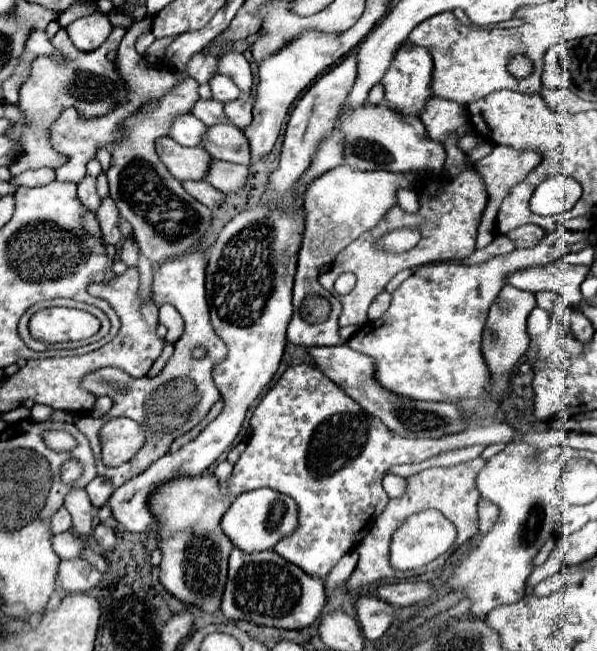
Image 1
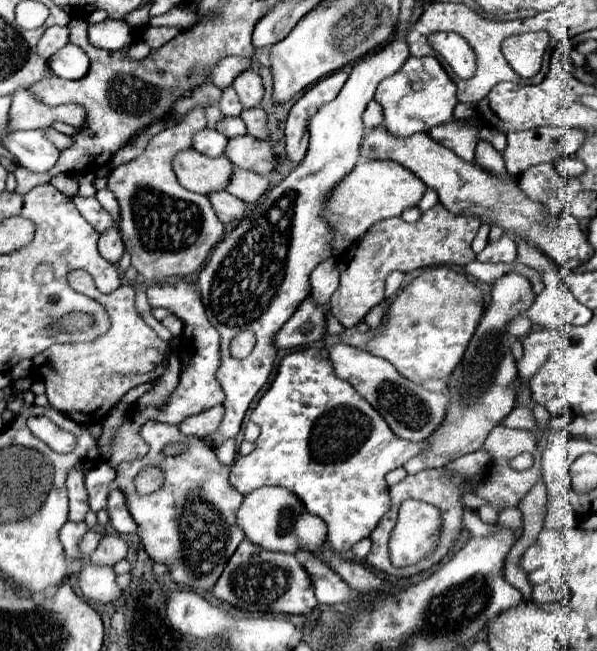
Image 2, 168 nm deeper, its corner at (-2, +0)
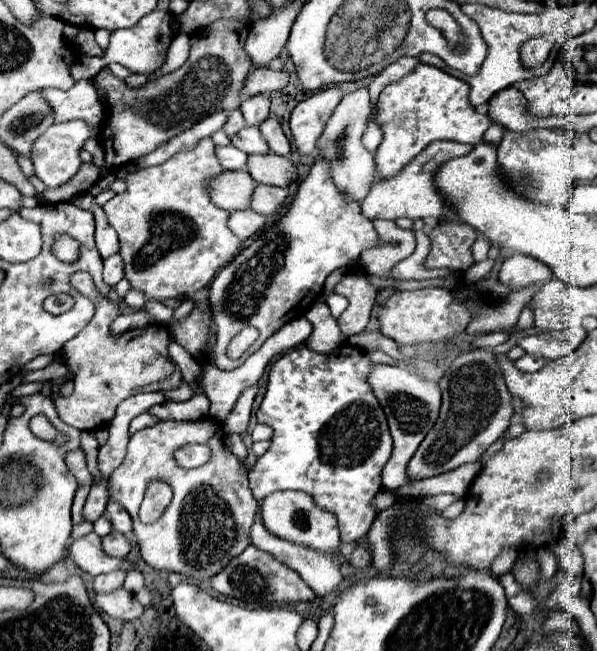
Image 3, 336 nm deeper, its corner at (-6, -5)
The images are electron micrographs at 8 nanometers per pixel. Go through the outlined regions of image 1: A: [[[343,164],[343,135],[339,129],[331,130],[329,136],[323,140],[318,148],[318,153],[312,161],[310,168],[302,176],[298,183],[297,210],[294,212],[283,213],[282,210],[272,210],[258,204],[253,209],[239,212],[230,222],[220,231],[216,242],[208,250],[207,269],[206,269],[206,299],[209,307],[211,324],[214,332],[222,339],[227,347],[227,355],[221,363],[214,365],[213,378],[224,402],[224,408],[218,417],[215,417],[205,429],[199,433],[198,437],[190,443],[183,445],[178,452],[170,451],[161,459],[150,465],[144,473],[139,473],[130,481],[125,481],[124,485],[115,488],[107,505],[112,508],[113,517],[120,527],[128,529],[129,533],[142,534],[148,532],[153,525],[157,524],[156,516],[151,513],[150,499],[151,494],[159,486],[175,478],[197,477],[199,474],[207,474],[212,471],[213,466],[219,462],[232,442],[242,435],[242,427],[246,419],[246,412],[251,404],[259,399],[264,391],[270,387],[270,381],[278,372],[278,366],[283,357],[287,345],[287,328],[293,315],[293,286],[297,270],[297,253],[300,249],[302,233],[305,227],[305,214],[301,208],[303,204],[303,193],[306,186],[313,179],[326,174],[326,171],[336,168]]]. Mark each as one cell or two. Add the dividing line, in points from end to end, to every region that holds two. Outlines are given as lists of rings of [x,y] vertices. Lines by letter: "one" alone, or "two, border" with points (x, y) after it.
A: one

